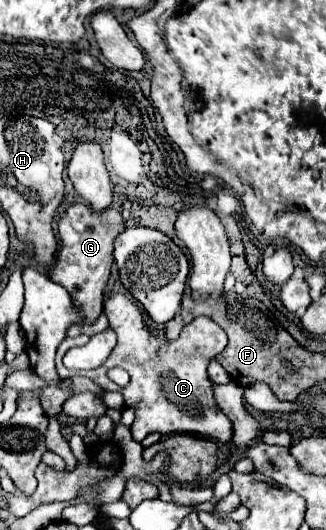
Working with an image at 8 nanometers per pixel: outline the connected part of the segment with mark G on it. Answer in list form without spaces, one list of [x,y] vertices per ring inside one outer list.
[[[73,204],[59,218],[59,250],[49,278],[67,288],[73,302],[83,310],[87,324],[93,324],[103,312],[103,290],[107,286],[113,264],[113,240],[123,228],[125,220],[115,208],[93,212],[85,204]]]

